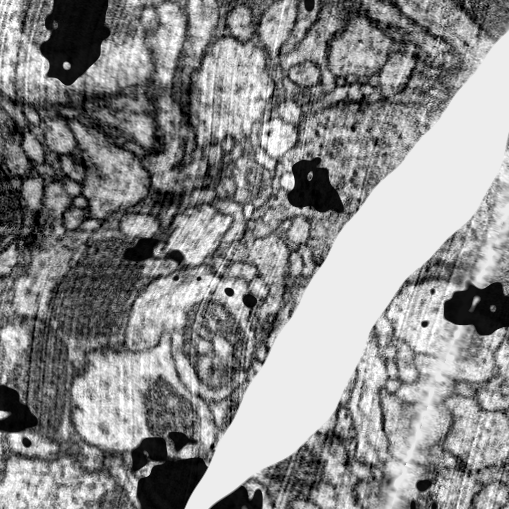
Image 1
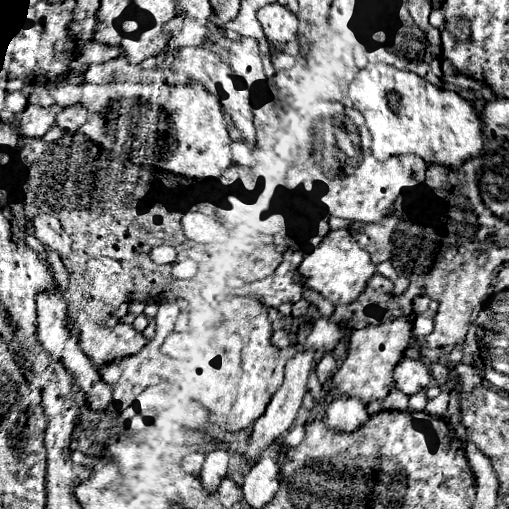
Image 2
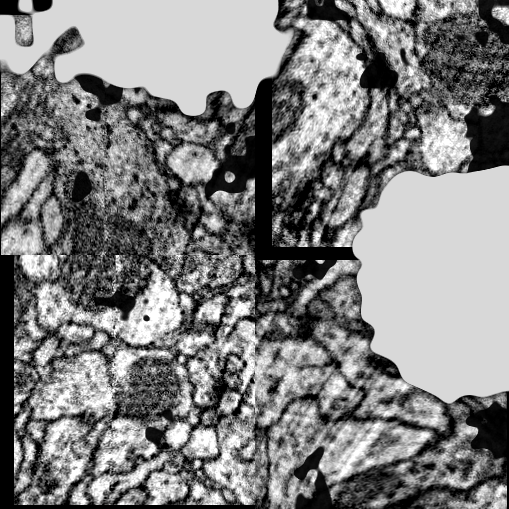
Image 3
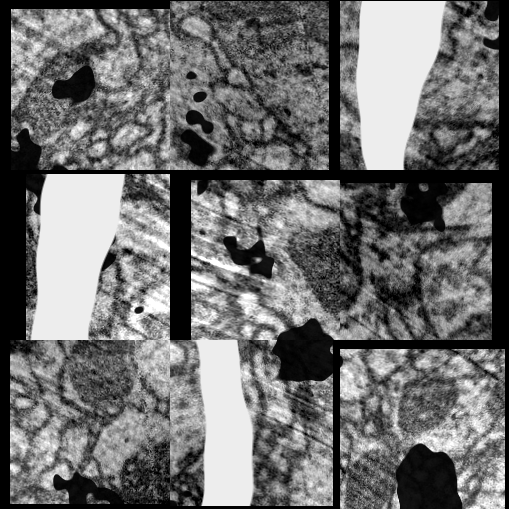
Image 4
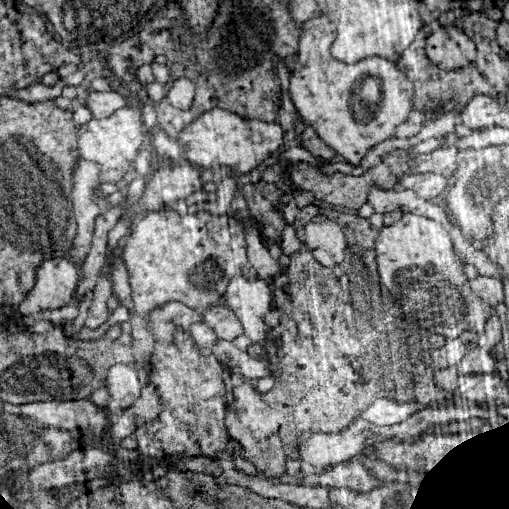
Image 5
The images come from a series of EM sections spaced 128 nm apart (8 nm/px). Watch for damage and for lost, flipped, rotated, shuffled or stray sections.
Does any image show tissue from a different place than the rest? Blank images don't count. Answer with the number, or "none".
none

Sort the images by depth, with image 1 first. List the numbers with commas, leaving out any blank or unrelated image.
1, 2, 5, 3, 4

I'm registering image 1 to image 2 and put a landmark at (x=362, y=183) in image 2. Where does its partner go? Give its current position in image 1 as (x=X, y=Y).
(x=182, y=318)

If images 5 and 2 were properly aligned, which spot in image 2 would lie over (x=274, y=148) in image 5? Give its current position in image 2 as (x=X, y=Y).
(x=323, y=236)

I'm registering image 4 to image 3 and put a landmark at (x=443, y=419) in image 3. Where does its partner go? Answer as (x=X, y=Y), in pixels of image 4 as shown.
(x=409, y=249)

